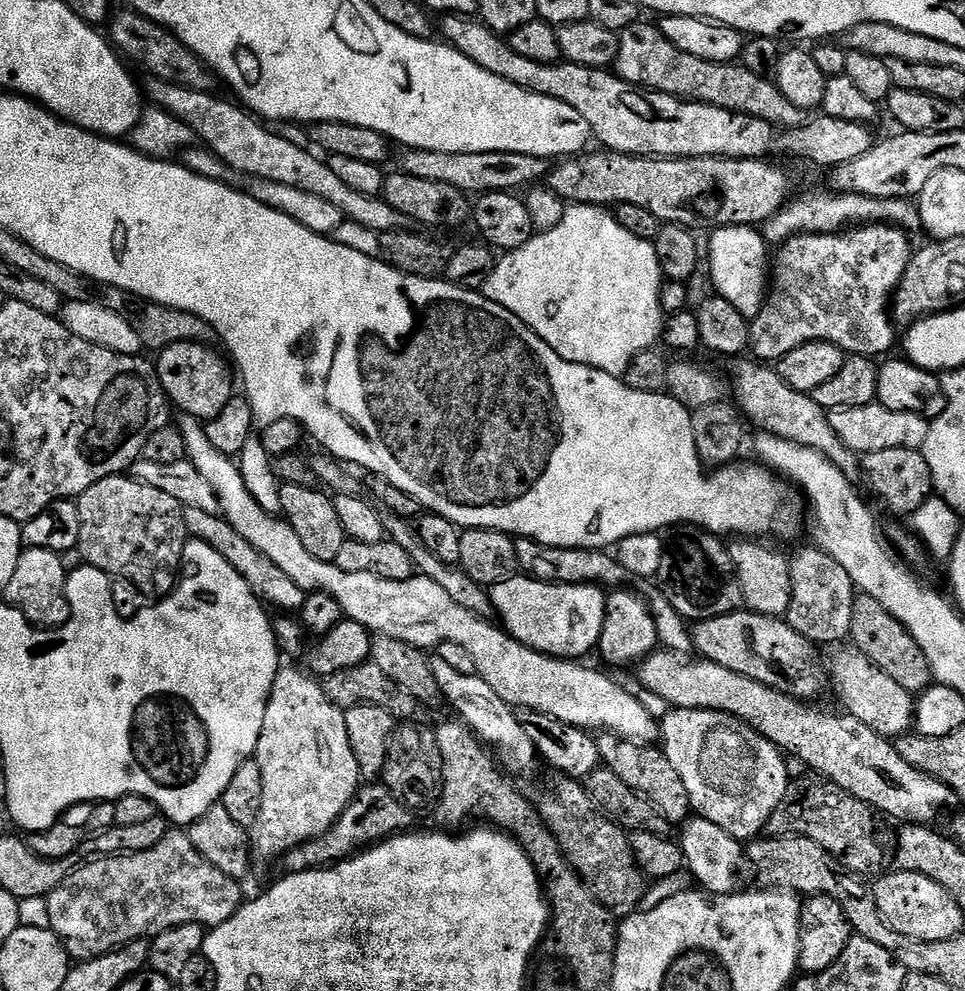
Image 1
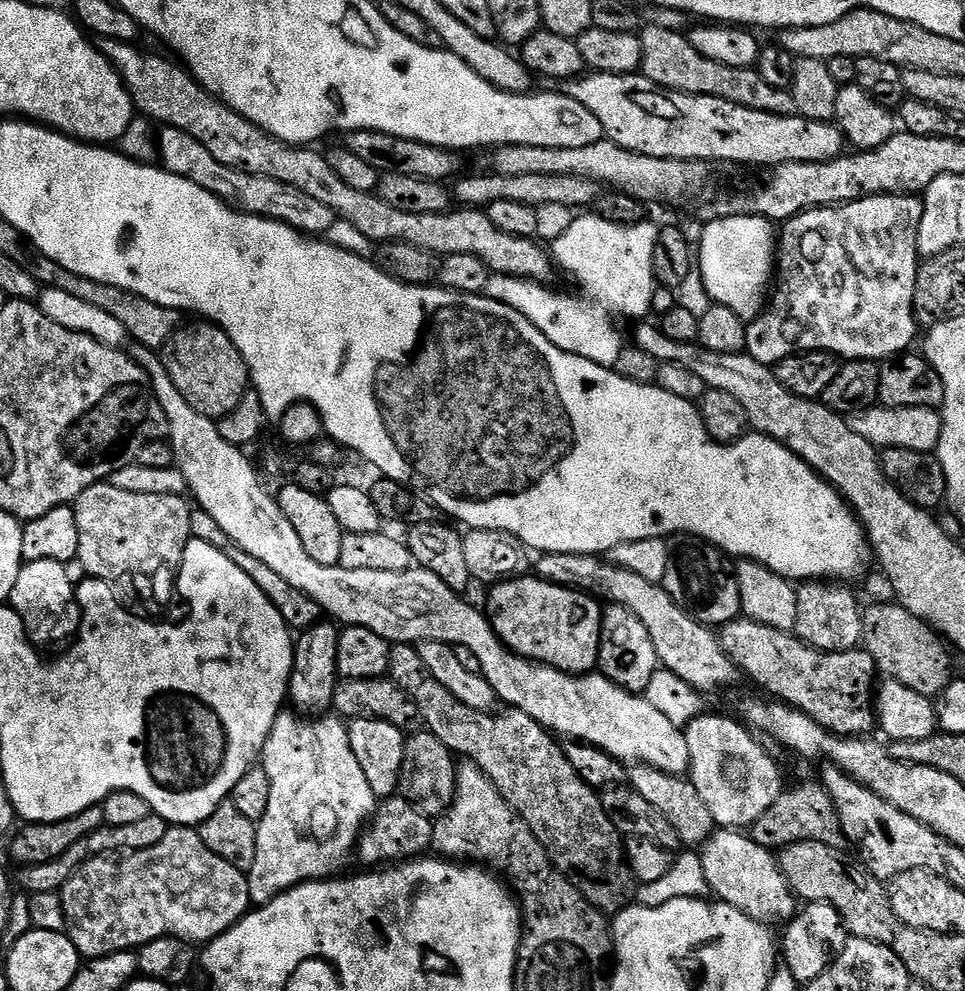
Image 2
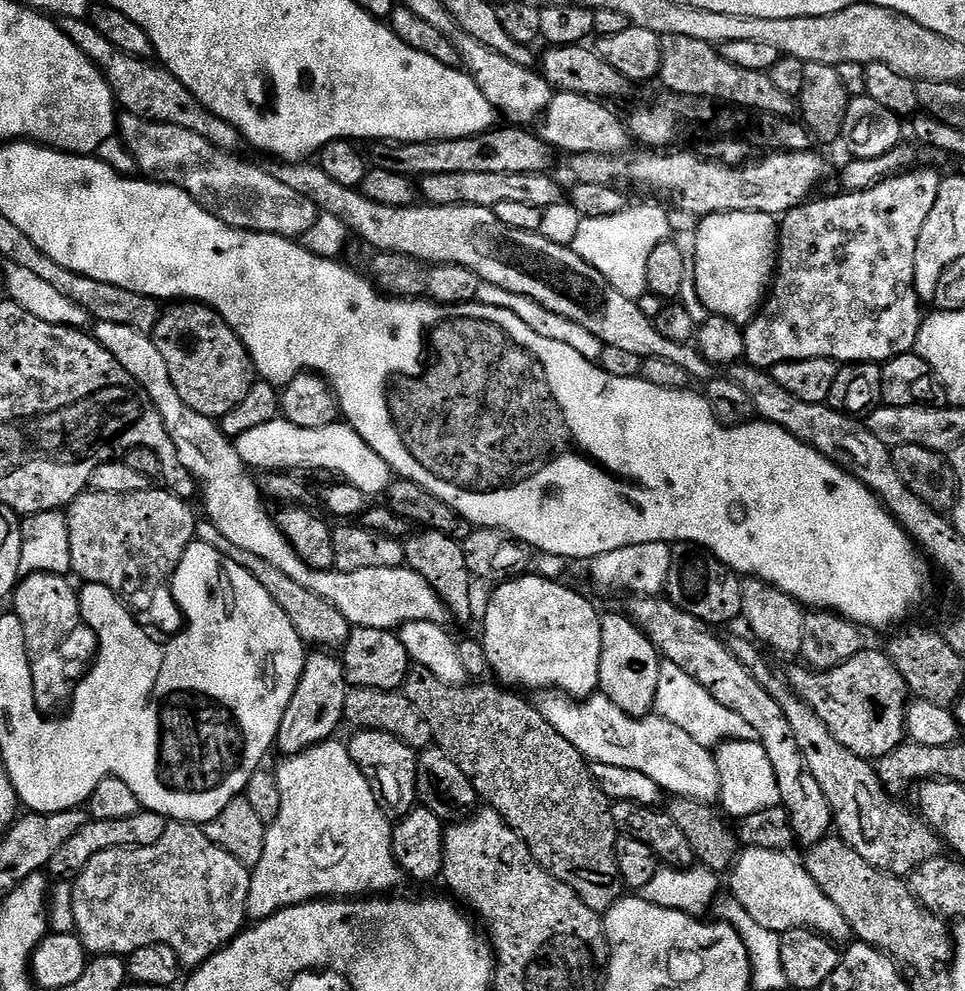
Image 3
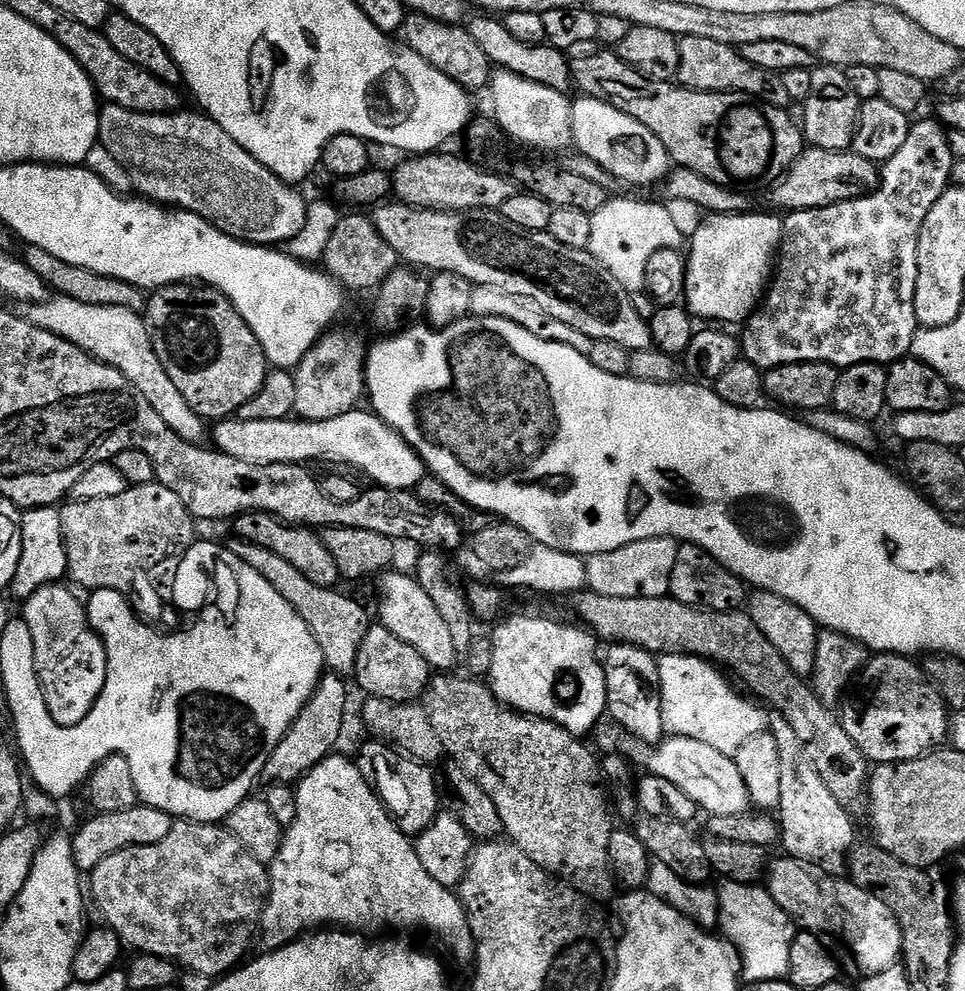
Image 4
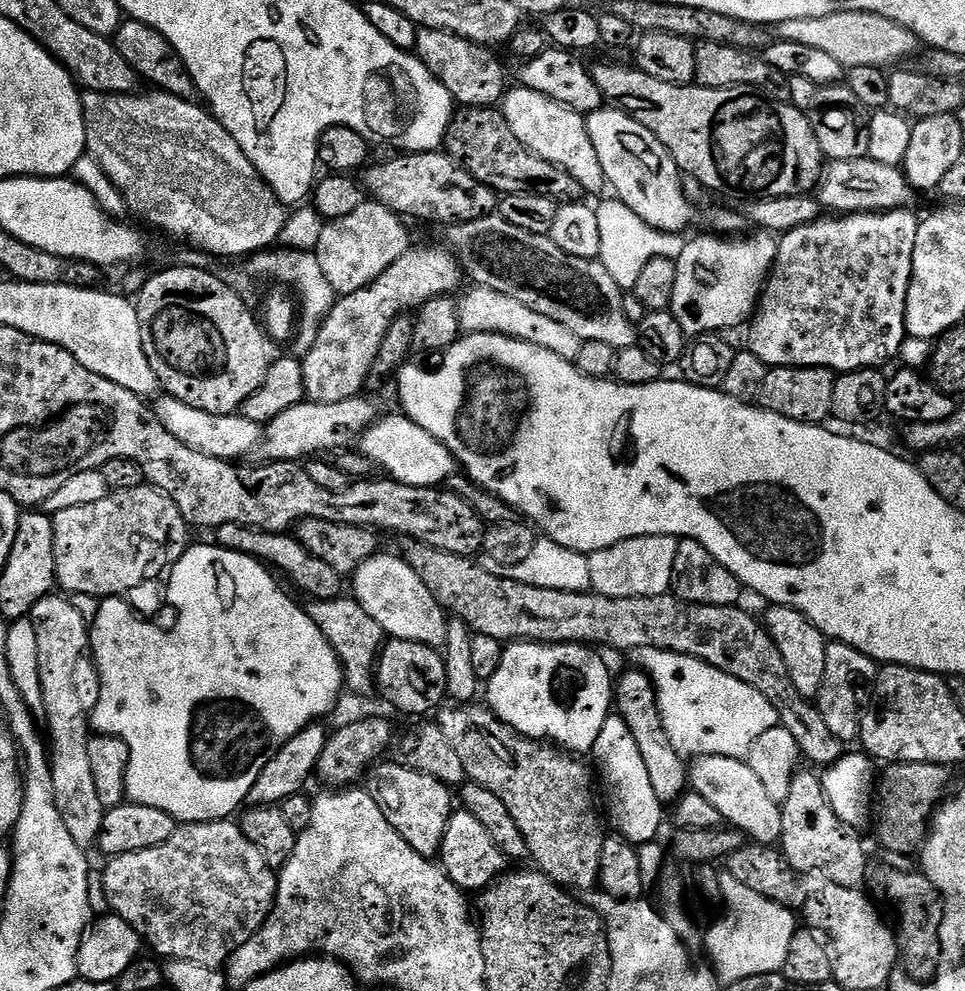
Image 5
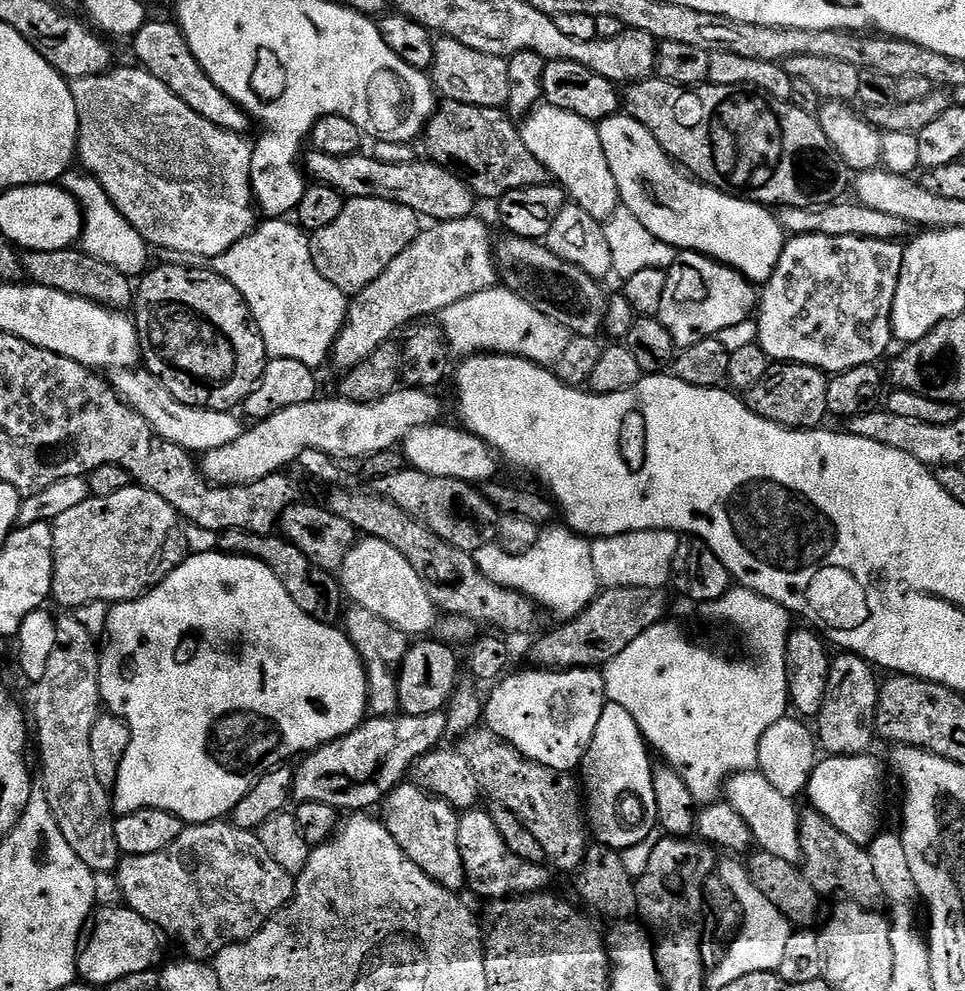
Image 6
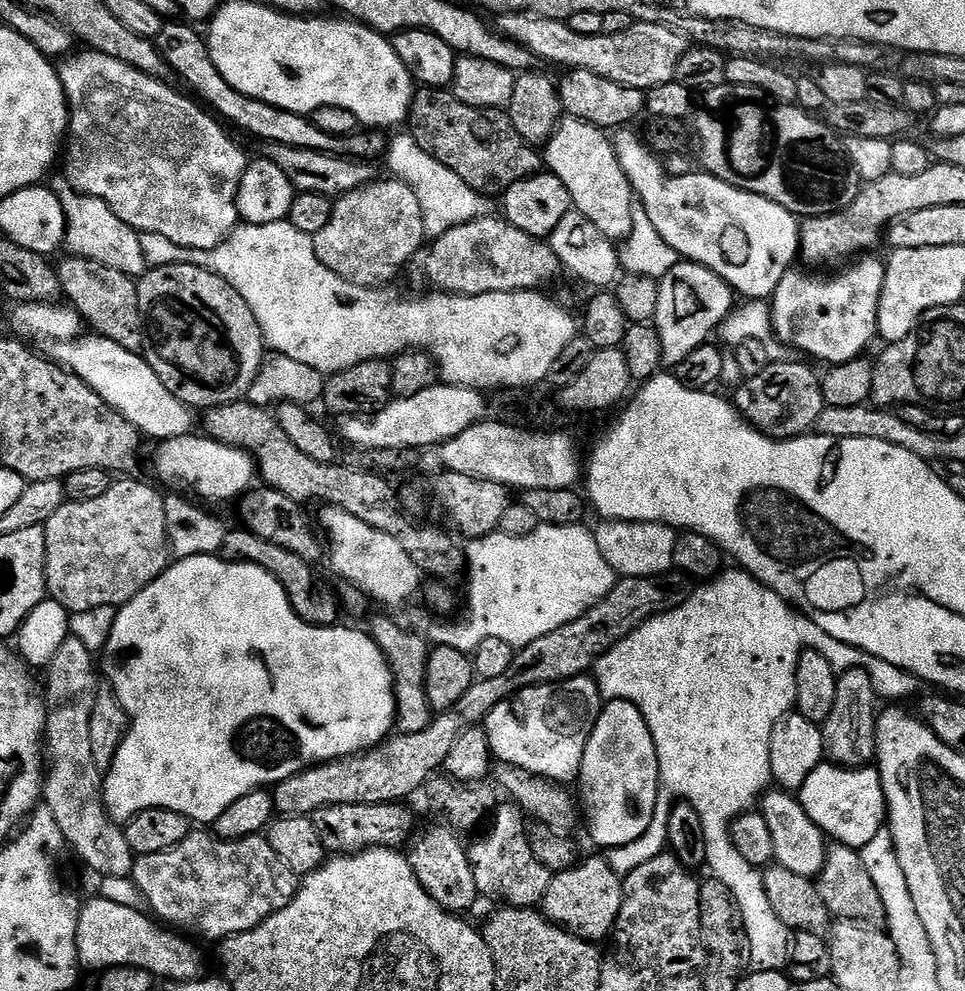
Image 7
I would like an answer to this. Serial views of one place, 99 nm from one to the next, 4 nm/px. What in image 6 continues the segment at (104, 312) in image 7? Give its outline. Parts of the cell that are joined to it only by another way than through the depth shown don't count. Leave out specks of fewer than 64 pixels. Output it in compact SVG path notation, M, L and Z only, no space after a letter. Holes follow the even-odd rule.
M76 246L62 250L25 251L22 256L22 272L31 283L71 296L81 296L82 299L92 300L103 308L128 310L134 304L134 284L130 277L109 263L92 258Z

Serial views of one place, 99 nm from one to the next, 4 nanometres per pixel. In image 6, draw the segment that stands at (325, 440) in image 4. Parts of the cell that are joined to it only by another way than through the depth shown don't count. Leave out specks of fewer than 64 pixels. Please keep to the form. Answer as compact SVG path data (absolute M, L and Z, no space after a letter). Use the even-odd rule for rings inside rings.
M143 367L118 368L111 373L111 387L127 402L159 436L182 446L187 452L193 454L203 454L210 450L216 450L218 446L226 446L229 442L234 442L245 429L243 423L240 424L241 417L232 412L210 412L206 408L195 408L186 406L162 386L162 382L153 372L145 370ZM444 422L427 424L424 428L415 428L404 441L402 451L405 461L411 467L422 470L431 476L458 478L467 484L483 485L489 480L497 479L501 461L492 447L480 436L475 436L463 427L447 428Z

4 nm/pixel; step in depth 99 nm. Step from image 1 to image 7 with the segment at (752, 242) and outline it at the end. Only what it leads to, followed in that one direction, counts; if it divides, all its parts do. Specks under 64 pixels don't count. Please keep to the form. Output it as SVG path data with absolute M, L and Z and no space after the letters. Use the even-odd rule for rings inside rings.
M677 262L658 280L658 310L654 327L660 339L660 354L663 363L674 366L686 358L686 354L709 343L720 323L734 307L732 287L721 276L706 266L691 262Z

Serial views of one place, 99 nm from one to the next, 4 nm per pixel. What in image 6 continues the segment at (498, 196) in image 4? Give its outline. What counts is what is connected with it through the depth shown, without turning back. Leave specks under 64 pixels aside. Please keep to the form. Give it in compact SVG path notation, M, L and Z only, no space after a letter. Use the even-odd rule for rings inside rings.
M315 150L309 153L308 157L303 157L303 171L315 183L330 186L346 198L382 198L386 202L398 202L402 206L410 206L410 210L414 210L421 218L429 216L429 221L432 222L461 220L477 211L475 208L478 197L468 183L440 164L433 164L427 159L414 158L410 162L399 164L382 162L371 154L339 156Z

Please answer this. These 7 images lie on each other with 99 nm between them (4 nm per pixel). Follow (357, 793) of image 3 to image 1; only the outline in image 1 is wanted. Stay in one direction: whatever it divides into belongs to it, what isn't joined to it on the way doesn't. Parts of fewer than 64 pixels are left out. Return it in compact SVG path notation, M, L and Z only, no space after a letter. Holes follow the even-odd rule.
M281 667L254 757L262 766L262 810L250 830L250 843L259 859L279 861L290 850L326 834L360 791L360 767L350 750L344 714L307 671Z

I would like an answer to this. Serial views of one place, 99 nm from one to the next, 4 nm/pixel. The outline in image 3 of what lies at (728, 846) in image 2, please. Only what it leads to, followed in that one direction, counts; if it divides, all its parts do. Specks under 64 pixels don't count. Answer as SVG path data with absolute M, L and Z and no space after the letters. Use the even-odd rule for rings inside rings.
M744 848L730 869L731 876L731 899L744 907L746 914L750 914L758 926L766 926L766 930L779 933L791 928L812 928L836 942L849 939L850 927L838 906L826 898L814 878L810 878L807 867L801 861L799 864L792 854Z

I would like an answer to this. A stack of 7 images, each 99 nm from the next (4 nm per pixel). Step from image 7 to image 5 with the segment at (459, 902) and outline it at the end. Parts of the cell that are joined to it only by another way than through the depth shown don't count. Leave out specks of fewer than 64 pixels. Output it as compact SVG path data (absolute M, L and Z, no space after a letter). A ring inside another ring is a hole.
M403 762L384 763L377 763L374 768L374 795L382 814L386 814L386 822L394 826L394 830L410 850L429 858L435 857L440 851L446 826L454 811L454 796L453 793L452 796L448 793L451 792L449 785L438 782L418 770L407 768Z

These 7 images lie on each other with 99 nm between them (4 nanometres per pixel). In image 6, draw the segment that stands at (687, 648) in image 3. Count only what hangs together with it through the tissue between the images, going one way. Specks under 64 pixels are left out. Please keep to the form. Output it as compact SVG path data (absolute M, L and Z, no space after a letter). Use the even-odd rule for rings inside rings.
M815 810L800 812L800 841L802 842L802 871L806 882L814 886L821 898L828 898L833 892L841 901L857 904L860 908L877 907L876 903L884 900L882 886L878 886L878 877L874 874L874 862L863 844L856 844L838 826Z

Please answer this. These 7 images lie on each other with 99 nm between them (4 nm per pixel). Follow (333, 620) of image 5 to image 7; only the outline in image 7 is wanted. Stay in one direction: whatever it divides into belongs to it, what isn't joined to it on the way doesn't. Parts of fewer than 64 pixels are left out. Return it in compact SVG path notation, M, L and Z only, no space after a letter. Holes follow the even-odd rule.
M376 616L366 625L366 631L373 642L382 650L392 668L392 685L396 699L395 727L403 734L416 734L418 730L426 730L430 726L434 709L430 706L430 698L426 694L426 670L430 644L423 635L403 628L396 620L388 616Z

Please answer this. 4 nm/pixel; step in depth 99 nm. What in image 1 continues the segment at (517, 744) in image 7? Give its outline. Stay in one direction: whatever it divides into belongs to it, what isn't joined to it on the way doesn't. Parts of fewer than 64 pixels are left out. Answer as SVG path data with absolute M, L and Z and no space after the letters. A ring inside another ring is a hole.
M518 574L506 582L491 585L492 611L498 617L505 632L522 646L533 648L547 656L562 660L579 661L588 651L595 649L600 642L604 621L605 589L594 584L547 584L544 580L534 580L531 576Z

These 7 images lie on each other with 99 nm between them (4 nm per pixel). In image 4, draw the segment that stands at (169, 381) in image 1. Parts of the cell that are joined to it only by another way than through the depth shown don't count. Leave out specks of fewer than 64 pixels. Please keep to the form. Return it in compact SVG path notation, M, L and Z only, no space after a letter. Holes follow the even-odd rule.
M199 282L168 284L165 288L155 289L147 297L142 315L154 354L158 354L158 362L162 362L170 382L178 386L190 410L197 412L205 422L235 417L240 408L246 406L258 390L262 390L262 382L266 382L270 371L266 354L258 338L254 338L254 330L246 326L242 314L234 310L234 306L217 288L209 288Z

